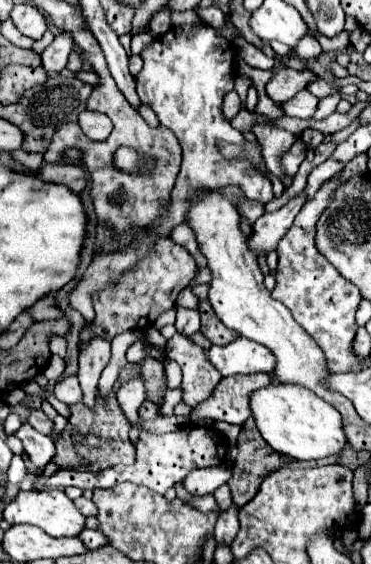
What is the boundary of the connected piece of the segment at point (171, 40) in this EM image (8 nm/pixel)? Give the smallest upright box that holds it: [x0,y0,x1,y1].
[135,25,273,235]

